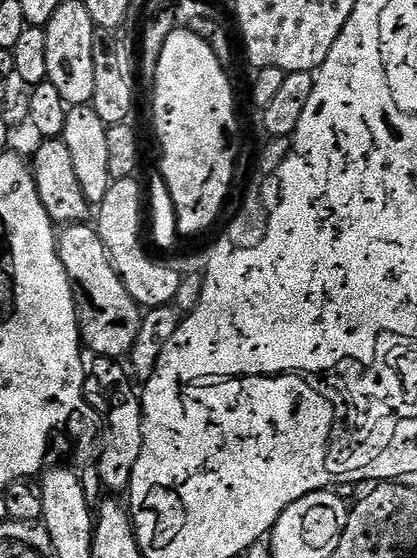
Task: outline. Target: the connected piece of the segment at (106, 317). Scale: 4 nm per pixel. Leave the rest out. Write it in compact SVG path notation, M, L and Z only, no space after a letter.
M87 223L68 225L58 234L57 244L59 258L75 293L82 344L92 348L97 357L126 358L133 343L137 343L137 331L141 331L144 310L135 302L133 295L125 291L125 283L121 283L105 243L101 243L98 228Z

